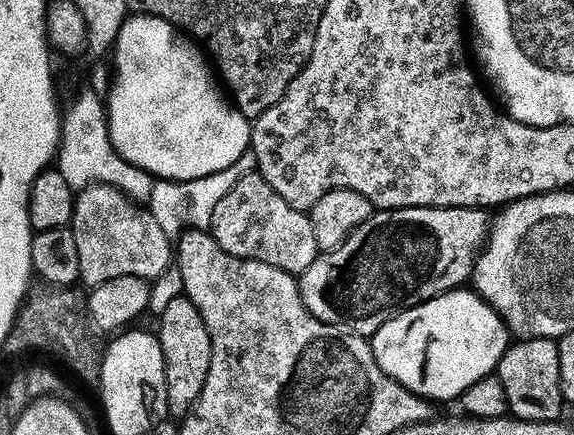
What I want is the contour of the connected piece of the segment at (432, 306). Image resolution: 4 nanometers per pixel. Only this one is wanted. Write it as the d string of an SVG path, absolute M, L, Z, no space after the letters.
M454 288L431 300L400 310L371 335L371 345L379 368L387 372L387 376L403 384L403 388L411 393L437 403L449 402L452 398L453 401L460 399L462 392L471 388L475 380L494 373L503 352L511 345L511 335L509 327L495 312L495 308L491 308L489 302L484 302L476 290Z

